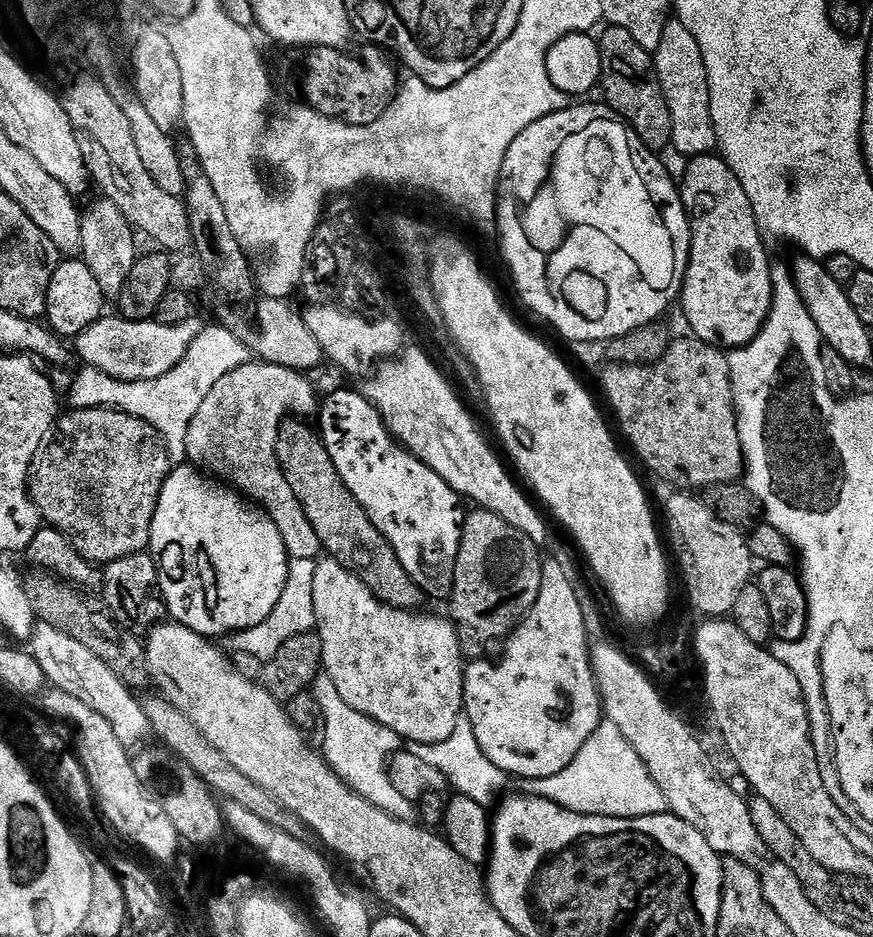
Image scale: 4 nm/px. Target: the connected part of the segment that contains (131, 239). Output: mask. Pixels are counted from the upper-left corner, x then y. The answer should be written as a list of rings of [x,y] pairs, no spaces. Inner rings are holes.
[[[100,198],[88,210],[83,211],[80,220],[82,238],[80,239],[81,255],[84,263],[90,266],[94,278],[102,287],[105,299],[117,301],[124,292],[126,279],[130,276],[138,259],[136,252],[136,230],[122,214],[119,206],[112,200]]]

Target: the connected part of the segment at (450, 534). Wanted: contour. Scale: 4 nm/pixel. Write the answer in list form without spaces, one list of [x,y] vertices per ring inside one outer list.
[[[340,388],[328,397],[324,396],[318,409],[319,418],[318,431],[338,474],[342,474],[342,482],[346,482],[350,494],[358,498],[366,514],[370,514],[370,522],[374,522],[374,526],[378,526],[388,539],[394,554],[398,554],[398,562],[402,562],[402,570],[406,570],[406,574],[410,574],[412,581],[426,594],[431,593],[432,587],[444,594],[451,593],[452,573],[456,571],[466,515],[465,509],[460,509],[461,495],[397,443],[385,428],[379,410],[364,396],[363,391],[351,392],[348,388]]]

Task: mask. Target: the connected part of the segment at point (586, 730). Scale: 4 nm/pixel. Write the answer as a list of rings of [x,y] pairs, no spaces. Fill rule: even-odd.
[[[548,558],[544,560],[542,566],[542,590],[538,590],[538,598],[534,602],[534,606],[524,617],[524,621],[512,631],[512,635],[507,637],[503,643],[504,656],[498,662],[488,662],[486,658],[478,658],[467,663],[464,669],[464,715],[467,717],[471,726],[474,728],[475,737],[478,744],[482,747],[482,752],[490,758],[490,762],[498,766],[505,772],[505,775],[515,778],[518,776],[522,780],[541,780],[553,774],[558,774],[564,770],[566,766],[578,755],[584,743],[592,736],[597,735],[596,728],[602,721],[602,701],[600,699],[600,690],[596,687],[596,676],[592,673],[592,658],[590,655],[590,637],[587,634],[586,626],[583,622],[582,609],[578,604],[577,595],[574,594],[574,588],[570,586],[570,581],[565,577],[562,565],[557,558]],[[558,690],[562,690],[568,696],[568,708],[570,710],[568,716],[562,718],[554,718],[554,710],[556,702],[560,701],[562,696]],[[512,740],[540,740],[540,744],[534,744],[534,748],[510,748]]]

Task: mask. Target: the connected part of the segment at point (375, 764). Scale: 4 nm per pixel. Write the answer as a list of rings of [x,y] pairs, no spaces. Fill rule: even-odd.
[[[323,670],[316,677],[314,695],[323,715],[327,718],[327,734],[321,739],[320,744],[324,746],[322,755],[328,765],[360,797],[366,798],[370,803],[390,813],[398,820],[413,819],[415,805],[396,790],[388,772],[389,759],[403,749],[404,741],[359,738],[359,734],[364,734],[364,721],[368,717],[358,715],[348,709],[346,702],[343,702],[342,696],[338,693],[334,680]]]

